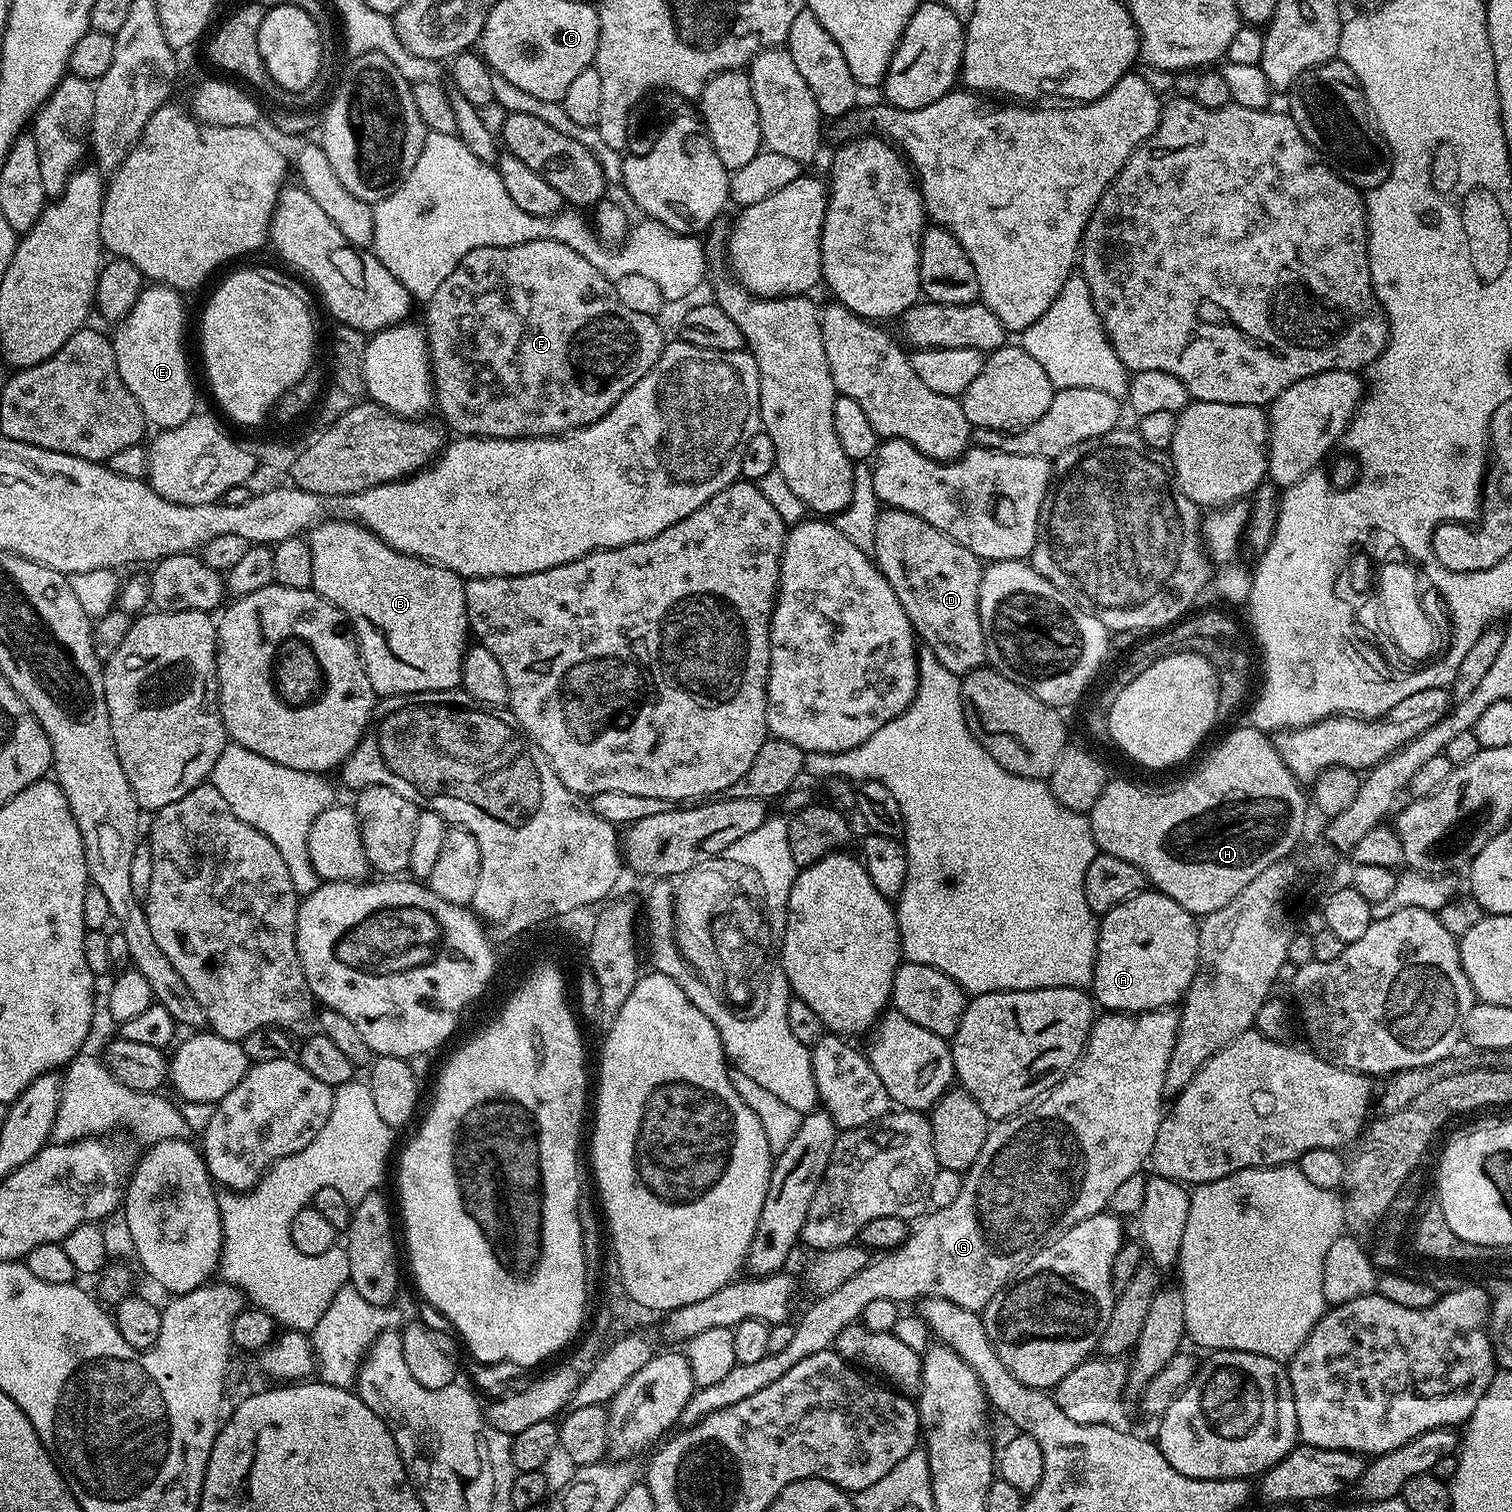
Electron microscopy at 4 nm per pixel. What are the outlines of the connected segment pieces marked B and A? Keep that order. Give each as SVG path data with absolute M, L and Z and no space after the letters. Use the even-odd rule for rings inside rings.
M328 518L324 523L316 525L306 536L310 546L310 554L314 554L314 578L311 591L317 592L324 600L328 600L338 610L344 612L350 621L351 631L356 637L356 646L360 650L360 659L364 661L364 669L370 678L370 686L377 697L408 696L412 692L451 692L460 683L460 671L464 661L464 653L470 644L470 629L466 614L466 580L454 570L433 564L430 560L422 560L419 556L407 556L394 550L382 538L363 528L351 518Z
M1155 890L1139 892L1126 902L1111 908L1099 917L1098 942L1096 943L1096 961L1092 971L1090 995L1104 1012L1127 1012L1139 1014L1156 1012L1159 1008L1172 1008L1183 1001L1190 982L1196 973L1198 962L1197 917L1186 911L1174 898L1163 896Z

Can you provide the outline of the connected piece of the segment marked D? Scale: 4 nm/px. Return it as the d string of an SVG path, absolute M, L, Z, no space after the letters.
M885 507L878 518L874 559L886 582L890 582L894 594L898 594L898 602L902 602L923 647L930 649L938 658L938 662L946 666L946 670L963 674L985 667L988 651L978 606L980 580L984 576L981 560L970 554L966 546L954 542L954 538L930 526L930 522L918 518L918 514L890 507Z

